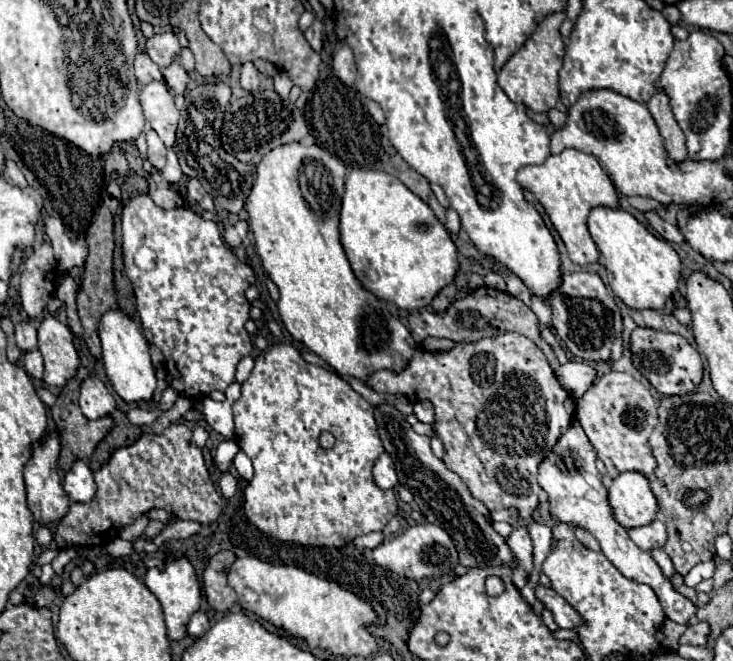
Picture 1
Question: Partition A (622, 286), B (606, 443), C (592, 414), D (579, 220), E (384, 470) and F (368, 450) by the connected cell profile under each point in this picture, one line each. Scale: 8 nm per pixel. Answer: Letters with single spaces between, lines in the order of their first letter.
A
B C
D
E
F

